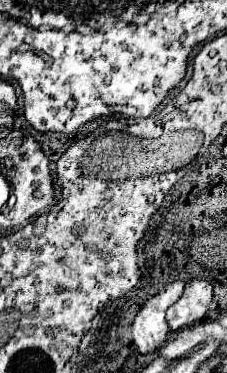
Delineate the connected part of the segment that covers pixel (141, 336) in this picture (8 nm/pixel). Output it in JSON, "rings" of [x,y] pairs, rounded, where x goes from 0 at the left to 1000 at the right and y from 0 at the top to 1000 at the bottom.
{"rings":[[[802,748],[731,759],[696,786],[661,791],[634,818],[617,818],[608,845],[581,861],[581,914],[608,946],[652,952],[678,946],[705,925],[722,925],[740,903],[740,871],[731,871],[731,828],[784,807],[802,791],[811,759]]]}

